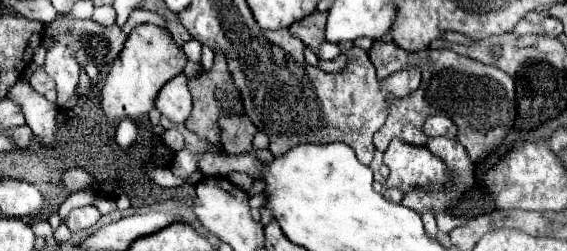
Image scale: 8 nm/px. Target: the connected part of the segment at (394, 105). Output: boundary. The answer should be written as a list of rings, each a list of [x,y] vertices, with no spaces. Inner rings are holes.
[[[374,41],[368,55],[372,65],[376,67],[376,75],[380,81],[406,65],[422,69],[422,83],[414,93],[402,99],[388,99],[386,123],[380,127],[380,131],[374,133],[374,147],[378,151],[386,151],[392,139],[400,139],[410,145],[424,145],[428,137],[422,135],[420,123],[424,123],[424,119],[430,115],[448,115],[456,123],[456,139],[466,147],[472,163],[482,163],[502,143],[506,131],[514,125],[516,85],[514,79],[502,69],[484,65],[450,49],[422,49],[416,53],[408,53],[398,45],[384,41]]]

